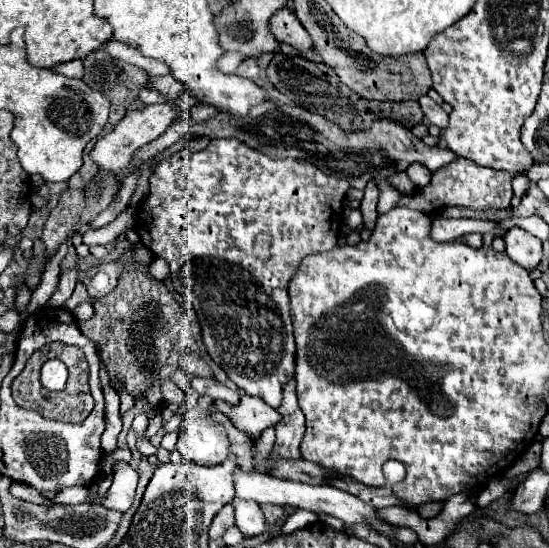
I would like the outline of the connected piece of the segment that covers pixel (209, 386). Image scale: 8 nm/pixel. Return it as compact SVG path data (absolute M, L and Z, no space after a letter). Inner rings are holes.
M190 377L190 381L192 381L192 387L196 389L198 395L206 395L206 397L210 397L212 401L222 399L222 401L226 401L226 403L234 403L234 405L240 401L240 393L238 393L238 391L232 391L232 389L228 389L226 385L216 383L214 379Z

